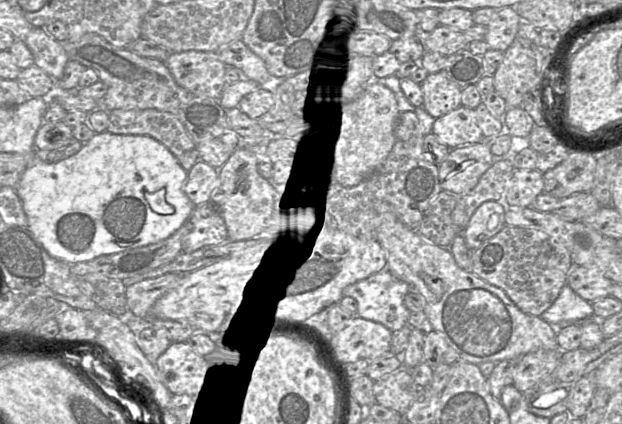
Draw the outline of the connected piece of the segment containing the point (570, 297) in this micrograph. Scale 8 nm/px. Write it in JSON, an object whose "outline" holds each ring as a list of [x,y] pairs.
{"outline":[[[566,284],[555,302],[540,316],[554,327],[582,323],[595,318],[592,303],[584,300]]]}

